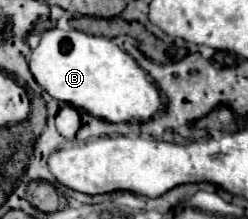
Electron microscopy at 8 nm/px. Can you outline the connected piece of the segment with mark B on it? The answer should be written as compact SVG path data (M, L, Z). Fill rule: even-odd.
M47 29L31 53L29 69L39 87L53 99L65 101L103 121L149 121L165 109L165 99L147 73L107 37L87 35L77 29Z

